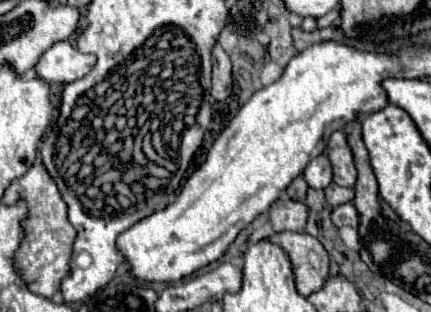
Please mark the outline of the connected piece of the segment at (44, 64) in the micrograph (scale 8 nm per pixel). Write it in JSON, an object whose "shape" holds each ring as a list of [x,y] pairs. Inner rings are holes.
{"shape":[[[60,41],[42,55],[42,61],[34,69],[48,83],[70,83],[88,75],[94,63],[94,55],[80,53],[70,41]]]}

